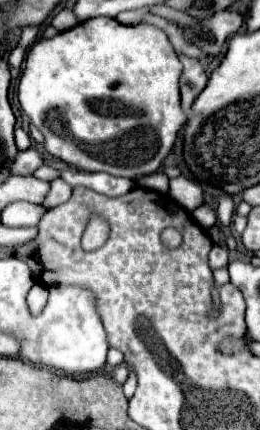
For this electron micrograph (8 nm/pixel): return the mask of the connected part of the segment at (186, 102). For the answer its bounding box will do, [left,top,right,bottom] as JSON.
[178,54,208,112]

